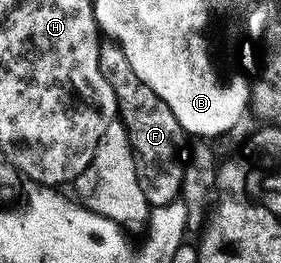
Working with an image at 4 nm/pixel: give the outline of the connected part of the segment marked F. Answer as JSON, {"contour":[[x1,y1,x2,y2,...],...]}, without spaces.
{"contour":[[106,39,99,47,100,75,108,79,108,87,118,100,118,117,126,129,130,146,136,159,136,175,140,179,140,191,144,191,147,206,166,205,169,201,179,200,182,181,185,179,187,166,182,165,182,148,188,141,183,133,172,107,160,99,160,95,132,71,132,63,124,51,113,41]]}

